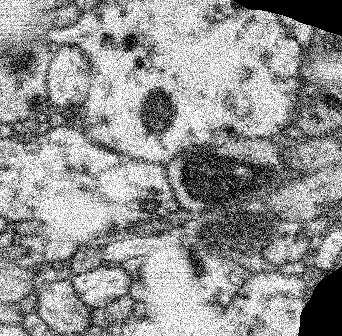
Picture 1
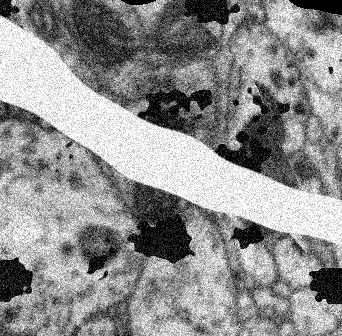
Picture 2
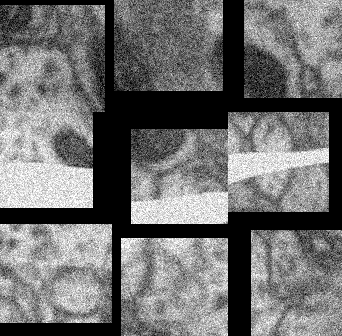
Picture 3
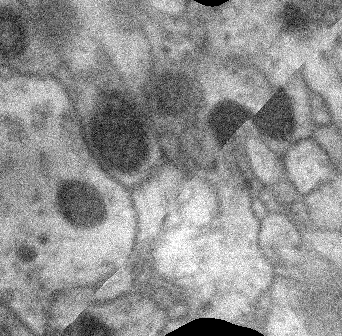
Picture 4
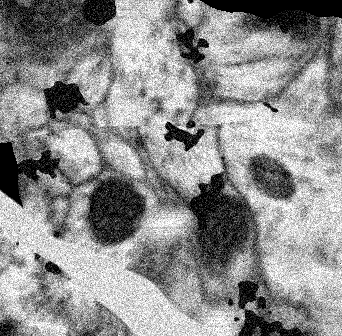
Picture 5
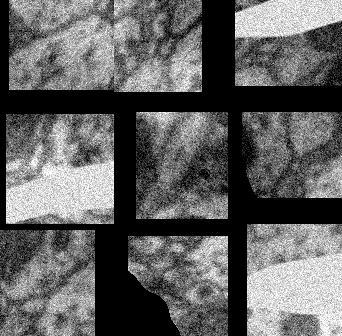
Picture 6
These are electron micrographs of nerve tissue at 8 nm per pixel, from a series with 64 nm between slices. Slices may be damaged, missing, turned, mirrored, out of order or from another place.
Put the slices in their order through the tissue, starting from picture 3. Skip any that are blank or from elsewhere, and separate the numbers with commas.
3, 1, 4, 5, 2, 6

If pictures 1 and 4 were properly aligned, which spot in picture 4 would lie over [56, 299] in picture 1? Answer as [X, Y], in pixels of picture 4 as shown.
[327, 202]

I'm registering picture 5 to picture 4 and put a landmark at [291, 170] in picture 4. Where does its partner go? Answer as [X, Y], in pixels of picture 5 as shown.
[94, 151]

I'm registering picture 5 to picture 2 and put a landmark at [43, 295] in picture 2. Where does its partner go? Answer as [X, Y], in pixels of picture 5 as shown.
[333, 148]

